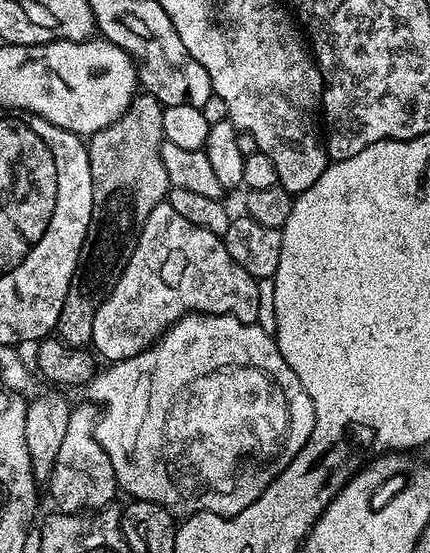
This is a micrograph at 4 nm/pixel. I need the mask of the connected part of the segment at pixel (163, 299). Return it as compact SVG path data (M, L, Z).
M169 204L158 205L149 211L123 273L95 309L91 345L100 358L114 363L150 349L189 313L230 315L256 324L258 285L256 278L233 263L220 234L193 227Z

